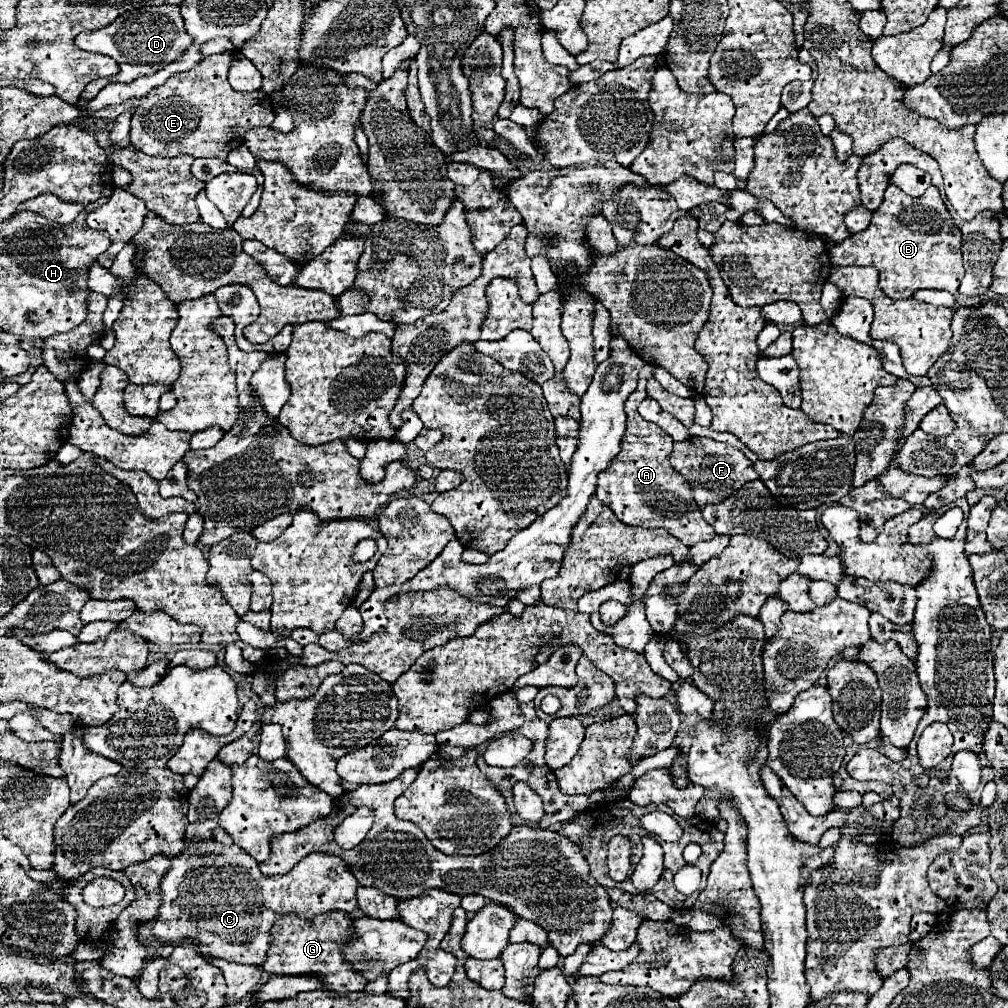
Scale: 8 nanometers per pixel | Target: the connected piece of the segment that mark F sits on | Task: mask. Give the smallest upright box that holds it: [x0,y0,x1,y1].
[669,437,759,507]

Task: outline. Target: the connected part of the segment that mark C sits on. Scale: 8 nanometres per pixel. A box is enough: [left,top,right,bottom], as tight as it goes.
[153,839,359,965]

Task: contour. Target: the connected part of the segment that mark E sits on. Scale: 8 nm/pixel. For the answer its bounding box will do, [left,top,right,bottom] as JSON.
[131,53,275,161]

